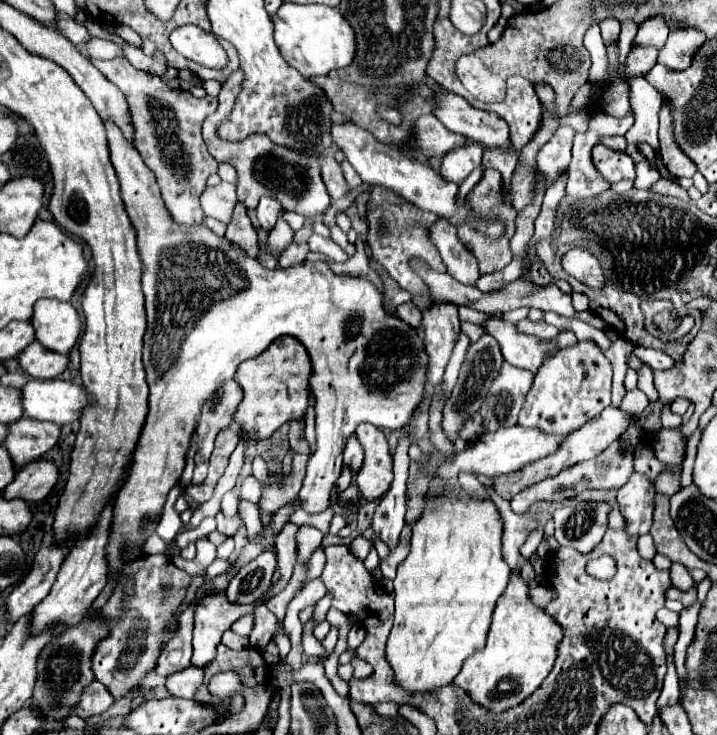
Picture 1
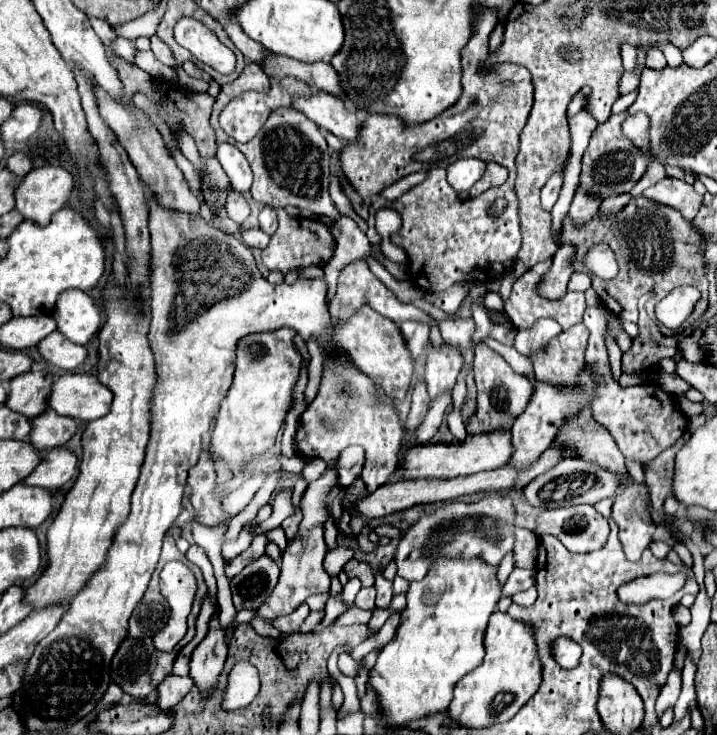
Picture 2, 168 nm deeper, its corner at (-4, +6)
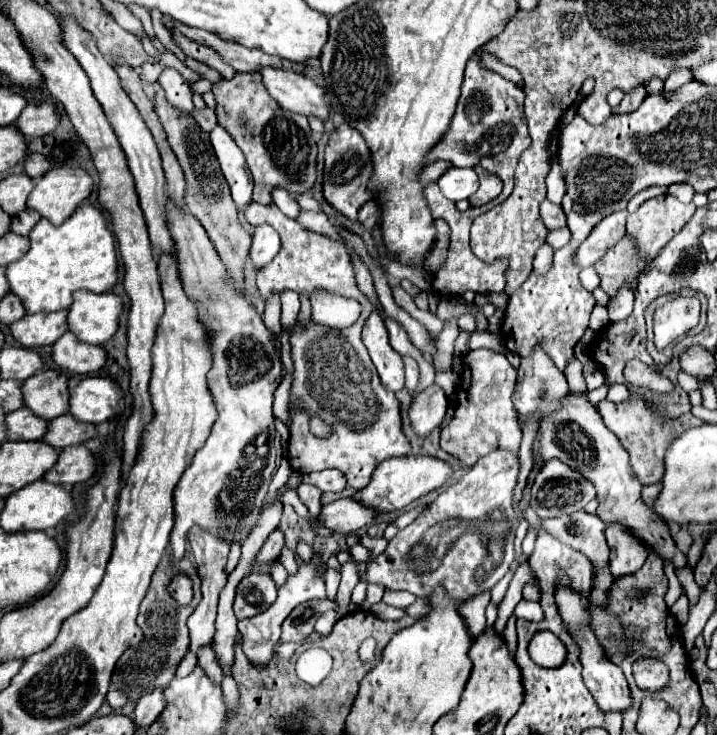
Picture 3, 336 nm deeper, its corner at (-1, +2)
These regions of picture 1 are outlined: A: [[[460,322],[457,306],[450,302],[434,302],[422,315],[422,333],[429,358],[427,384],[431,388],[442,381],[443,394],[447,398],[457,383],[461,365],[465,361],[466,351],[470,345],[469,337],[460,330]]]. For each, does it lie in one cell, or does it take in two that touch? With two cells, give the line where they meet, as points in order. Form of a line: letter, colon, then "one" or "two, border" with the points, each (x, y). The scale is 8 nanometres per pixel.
A: two, border (460, 331), (445, 364), (442, 380)

